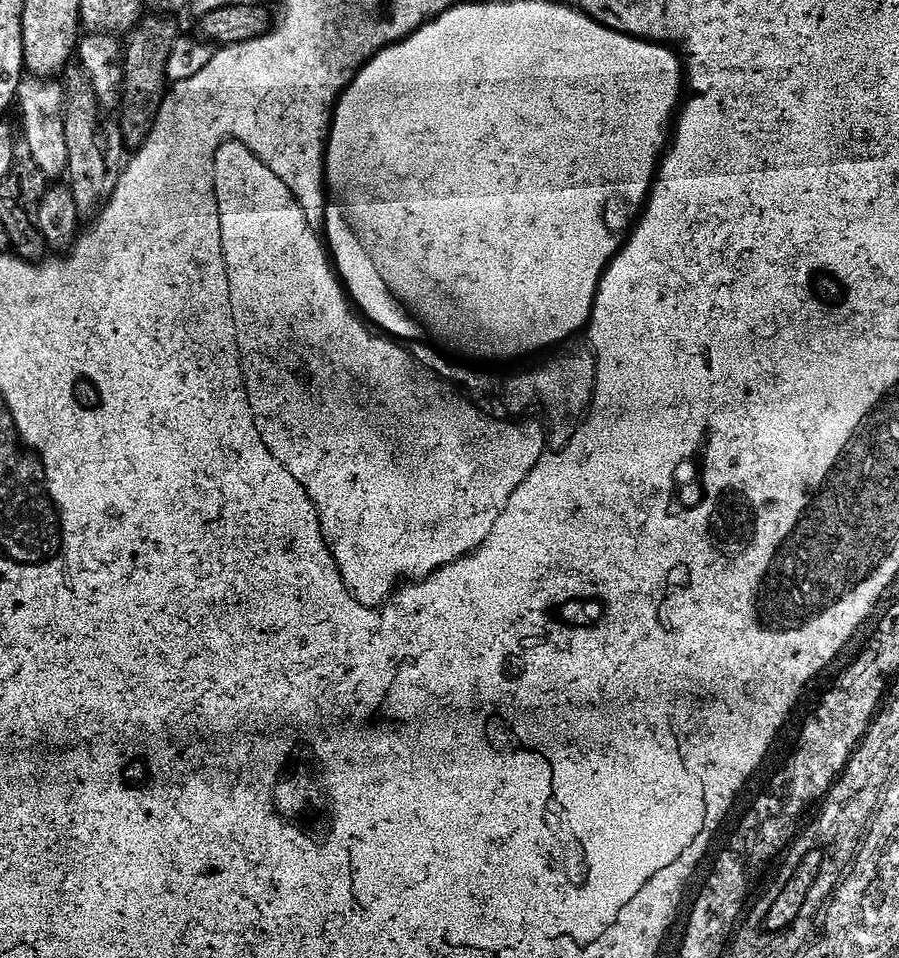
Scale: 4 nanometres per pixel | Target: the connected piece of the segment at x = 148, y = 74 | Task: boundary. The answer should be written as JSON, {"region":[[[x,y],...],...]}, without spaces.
{"region":[[[168,14],[141,15],[136,25],[127,33],[128,41],[122,44],[124,83],[118,125],[125,145],[139,146],[145,140],[152,129],[152,119],[156,117],[156,111],[164,100],[167,56],[178,35],[178,29],[172,20],[175,19]]]}

